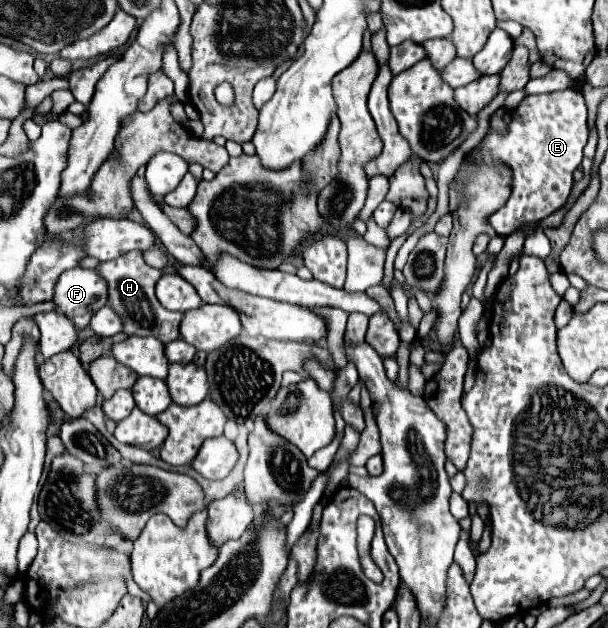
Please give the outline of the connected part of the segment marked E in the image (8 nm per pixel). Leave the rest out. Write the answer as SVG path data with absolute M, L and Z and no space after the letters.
M576 89L526 97L514 111L506 131L488 131L482 143L468 155L472 163L508 167L512 171L512 193L502 209L488 217L498 235L506 237L522 223L542 221L560 209L574 185L572 173L582 163L582 149L588 141L586 105Z

